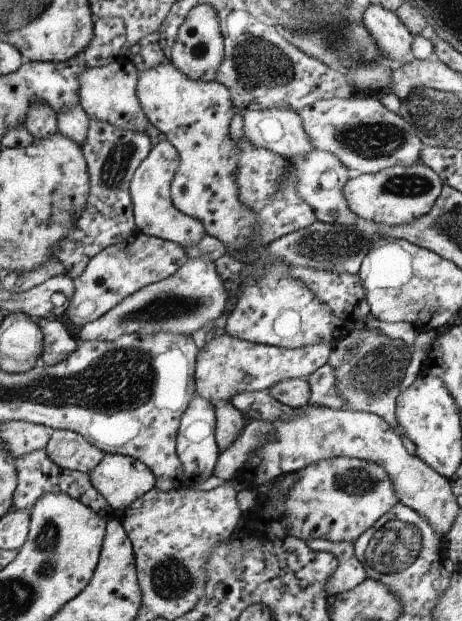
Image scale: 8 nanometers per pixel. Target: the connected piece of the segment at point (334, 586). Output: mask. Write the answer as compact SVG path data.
M309 539L307 544L314 550L321 552L333 552L339 560L339 568L335 570L335 576L327 582L327 592L330 598L351 590L366 578L363 566L355 558L352 542L334 543L325 539Z

